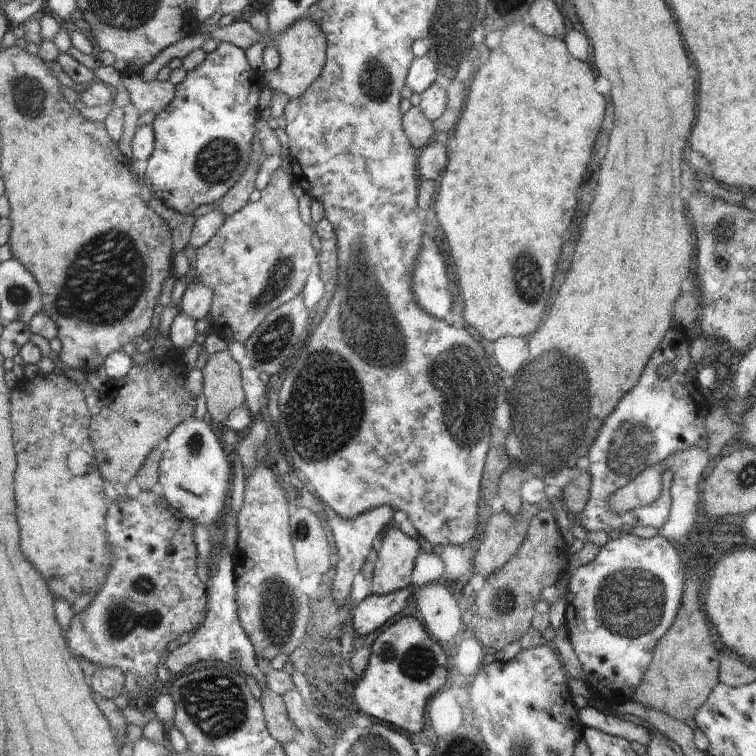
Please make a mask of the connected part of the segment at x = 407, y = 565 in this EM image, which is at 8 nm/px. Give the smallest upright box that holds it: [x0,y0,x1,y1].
[371,524,422,595]

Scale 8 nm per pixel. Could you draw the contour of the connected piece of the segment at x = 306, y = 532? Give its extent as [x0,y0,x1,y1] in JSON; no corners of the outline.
[289,505,330,576]

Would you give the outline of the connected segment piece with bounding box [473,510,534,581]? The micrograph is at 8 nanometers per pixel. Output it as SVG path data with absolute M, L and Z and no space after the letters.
M524 510L516 516L510 516L504 511L493 514L486 521L488 525L484 540L475 552L473 573L478 573L485 581L490 574L514 559L532 518L534 514L530 510Z

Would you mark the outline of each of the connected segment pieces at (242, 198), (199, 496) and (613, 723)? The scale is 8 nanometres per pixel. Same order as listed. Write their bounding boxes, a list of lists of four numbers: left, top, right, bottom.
[[219,154,261,217],[159,417,233,528],[577,705,652,747]]

